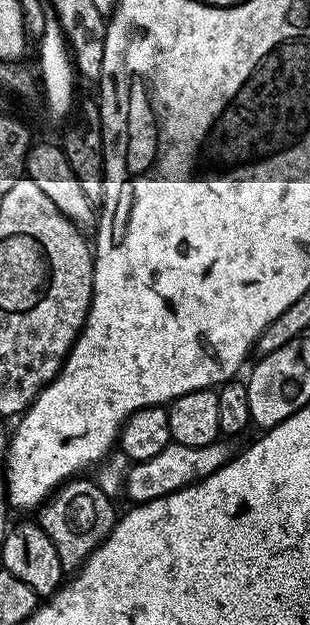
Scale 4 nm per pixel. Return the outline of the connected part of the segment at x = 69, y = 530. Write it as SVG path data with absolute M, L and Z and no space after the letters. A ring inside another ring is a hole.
M73 477L67 483L61 483L44 500L38 511L38 522L46 537L54 541L54 549L58 549L58 561L64 566L65 572L79 571L94 549L98 549L100 542L112 531L118 518L118 510L112 503L115 502L109 495L102 493L92 477Z

